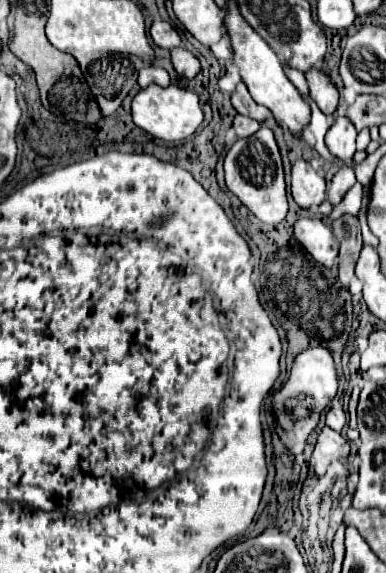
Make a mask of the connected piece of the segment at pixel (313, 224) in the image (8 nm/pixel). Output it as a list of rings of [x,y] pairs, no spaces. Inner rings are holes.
[[[308,217],[298,219],[294,225],[294,237],[320,265],[332,269],[338,257],[338,241],[324,221]]]

